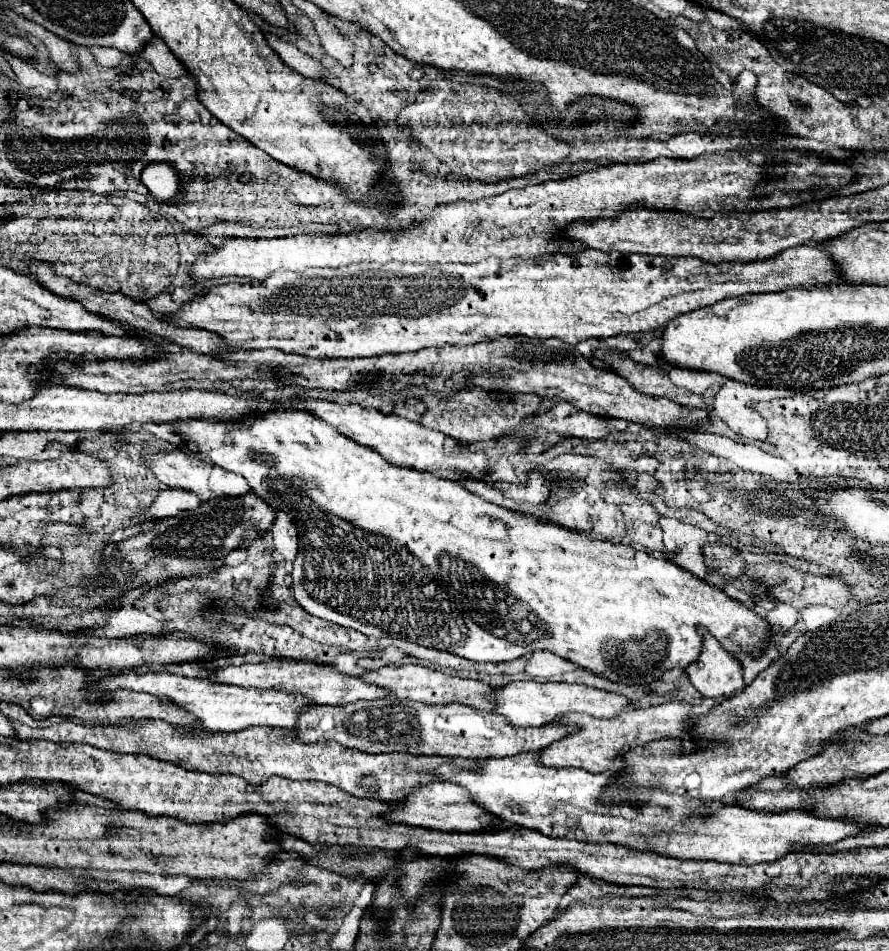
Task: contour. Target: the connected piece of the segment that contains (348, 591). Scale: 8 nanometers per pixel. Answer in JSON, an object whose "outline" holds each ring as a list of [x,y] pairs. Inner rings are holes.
{"outline":[[[274,409],[274,413],[266,413],[262,421],[246,421],[246,425],[242,425],[242,421],[238,421],[238,425],[214,425],[214,421],[178,421],[174,423],[174,427],[180,429],[182,439],[186,439],[188,445],[198,445],[200,455],[210,457],[214,465],[242,475],[252,487],[252,491],[262,497],[272,509],[292,515],[300,533],[300,547],[292,569],[292,589],[298,605],[314,617],[356,629],[366,637],[398,637],[438,651],[448,651],[470,661],[484,663],[514,661],[534,651],[550,651],[580,669],[586,669],[614,683],[620,681],[624,685],[644,685],[650,683],[650,677],[660,677],[664,669],[686,669],[690,663],[694,663],[702,649],[702,637],[700,633],[696,633],[696,625],[704,625],[736,659],[740,659],[744,651],[750,655],[760,655],[764,651],[760,649],[760,645],[770,643],[772,639],[772,627],[752,607],[730,599],[720,587],[708,585],[706,581],[698,579],[690,571],[674,565],[664,557],[654,557],[648,551],[640,551],[622,543],[588,539],[584,533],[570,531],[546,521],[534,521],[530,517],[522,517],[514,511],[494,505],[454,481],[438,481],[438,477],[430,477],[430,473],[414,473],[414,469],[398,469],[396,465],[386,465],[386,461],[382,461],[378,453],[366,449],[364,445],[358,445],[356,441],[350,441],[348,437],[342,437],[334,427],[326,425],[322,419],[310,413],[294,409]],[[526,613],[534,613],[534,621],[538,621],[538,625],[534,625],[534,637],[530,637],[530,641],[526,641]]]}

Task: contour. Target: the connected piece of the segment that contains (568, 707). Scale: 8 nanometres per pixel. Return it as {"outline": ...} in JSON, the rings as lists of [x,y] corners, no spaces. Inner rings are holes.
{"outline":[[[516,681],[496,689],[494,703],[496,703],[494,711],[504,715],[506,719],[510,719],[510,723],[518,727],[542,727],[558,721],[562,715],[568,715],[568,713],[588,713],[592,717],[616,717],[628,705],[632,705],[628,697],[618,693],[608,693],[586,685],[536,683],[536,681]]]}

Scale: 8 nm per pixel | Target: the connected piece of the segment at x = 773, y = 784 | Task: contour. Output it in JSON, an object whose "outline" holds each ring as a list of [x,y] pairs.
{"outline":[[[778,775],[778,777],[762,779],[758,785],[750,787],[750,789],[760,789],[760,791],[778,791],[782,785],[786,785],[786,777],[784,777],[784,775]]]}

